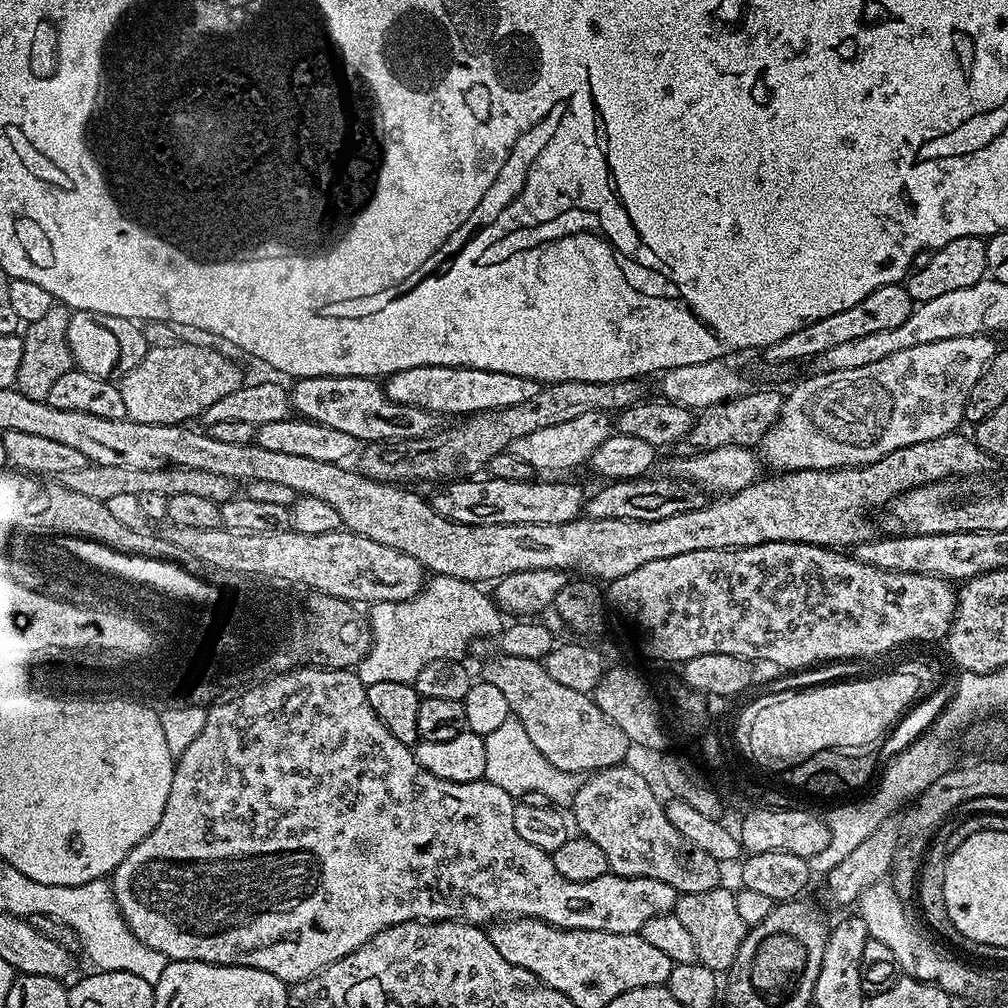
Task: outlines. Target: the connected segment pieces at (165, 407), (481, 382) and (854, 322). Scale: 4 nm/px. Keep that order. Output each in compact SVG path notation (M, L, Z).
M178 342L174 346L158 346L157 348L149 348L146 358L142 358L142 362L138 362L138 366L134 366L134 370L130 370L130 374L126 374L119 381L118 387L122 394L122 402L126 402L126 417L136 423L156 423L169 424L171 426L183 425L185 422L192 422L192 419L203 417L206 410L210 410L210 406L214 406L214 402L218 402L218 398L226 398L226 394L234 394L234 390L238 390L242 383L240 377L240 368L228 356L223 356L220 352L215 352L212 348L203 348L200 344L184 344Z
M418 366L396 372L386 380L386 391L394 402L425 408L445 417L456 416L452 418L467 418L478 412L518 406L518 402L527 402L534 394L538 394L540 387L539 380L522 378L518 374L446 366Z
M903 283L882 286L874 290L874 294L866 294L862 302L847 310L838 310L838 314L830 314L830 318L818 318L818 322L810 322L810 326L802 326L802 330L794 330L794 334L786 334L779 342L763 349L762 356L769 366L778 364L793 365L794 360L811 361L826 350L854 338L866 338L866 334L879 334L882 330L894 330L894 326L902 326L906 318L910 318L914 302L910 298L907 287Z

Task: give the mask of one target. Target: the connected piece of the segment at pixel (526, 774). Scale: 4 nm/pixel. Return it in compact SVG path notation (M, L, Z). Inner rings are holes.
M510 718L494 730L494 734L484 737L486 746L486 770L484 779L494 786L502 786L514 798L524 798L527 792L537 792L537 797L543 798L547 803L561 809L567 809L572 799L578 794L582 780L575 772L558 770L538 754L534 742L530 742L526 730L522 730L522 722Z

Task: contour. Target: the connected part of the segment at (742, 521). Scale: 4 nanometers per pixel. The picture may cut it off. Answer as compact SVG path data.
M959 431L946 434L942 438L930 438L926 442L914 442L914 446L902 446L882 458L869 464L857 464L854 468L830 468L827 472L818 470L802 470L776 474L773 480L761 478L755 484L746 486L746 490L716 498L705 503L698 510L686 510L678 514L670 514L670 518L658 518L654 522L627 520L626 518L602 518L590 520L581 518L547 524L546 526L466 526L454 522L450 518L442 518L433 510L431 503L419 496L419 491L398 484L383 484L363 476L355 467L348 468L344 464L318 462L315 458L302 458L295 454L285 454L274 450L262 450L255 442L238 445L228 443L232 448L232 472L228 478L237 482L261 480L262 482L278 482L291 486L300 496L322 498L334 510L338 510L341 525L349 532L357 532L366 538L374 538L374 542L382 542L382 546L390 546L394 550L402 550L402 554L410 554L429 573L437 576L449 576L459 580L495 582L506 578L506 574L518 574L518 570L550 570L557 568L560 572L583 574L600 582L611 582L622 578L622 574L630 574L638 570L638 566L646 566L646 562L658 562L658 558L675 558L678 554L690 554L694 550L710 550L711 548L745 548L758 546L766 542L794 542L795 544L817 544L819 548L833 550L848 550L857 544L865 544L873 539L872 524L868 515L875 508L891 505L892 501L903 492L917 488L923 484L933 484L936 480L947 480L957 476L974 476L984 474L994 464L993 457L982 451L976 445L975 439L960 436Z

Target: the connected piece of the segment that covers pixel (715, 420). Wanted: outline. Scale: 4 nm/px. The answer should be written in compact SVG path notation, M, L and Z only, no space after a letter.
M749 390L745 396L727 400L703 409L693 419L692 428L686 437L693 453L718 450L722 446L749 446L759 445L760 439L767 434L770 426L780 416L780 407L784 405L784 396L776 392L756 392Z

